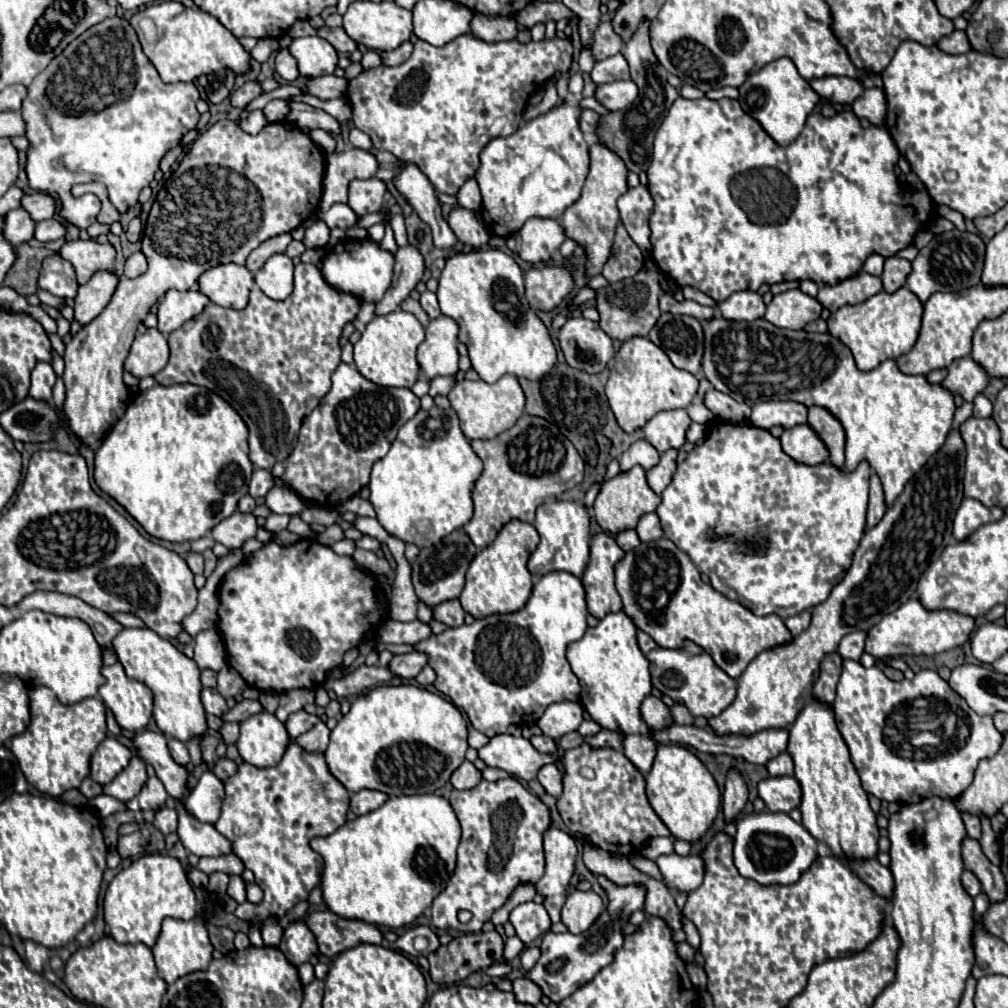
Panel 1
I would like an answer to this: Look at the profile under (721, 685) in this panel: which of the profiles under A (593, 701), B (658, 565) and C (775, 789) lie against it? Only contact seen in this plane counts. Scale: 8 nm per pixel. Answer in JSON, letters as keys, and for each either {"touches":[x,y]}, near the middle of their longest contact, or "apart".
{"A":{"touches":[649,670]},"B":{"touches":[703,652]},"C":"apart"}

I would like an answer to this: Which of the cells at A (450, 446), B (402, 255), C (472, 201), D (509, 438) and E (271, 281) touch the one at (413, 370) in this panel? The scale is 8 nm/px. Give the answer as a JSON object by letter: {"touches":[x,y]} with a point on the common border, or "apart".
{"A":"apart","B":{"touches":[387,313]},"C":"apart","D":"apart","E":"apart"}

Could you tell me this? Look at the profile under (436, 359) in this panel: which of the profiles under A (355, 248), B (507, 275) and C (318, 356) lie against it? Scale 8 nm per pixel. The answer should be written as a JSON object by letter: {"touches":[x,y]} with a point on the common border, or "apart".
{"A":"apart","B":{"touches":[456,323]},"C":"apart"}

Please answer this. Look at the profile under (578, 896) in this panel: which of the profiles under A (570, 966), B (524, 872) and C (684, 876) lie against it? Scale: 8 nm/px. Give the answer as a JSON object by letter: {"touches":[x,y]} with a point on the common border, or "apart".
{"A":{"touches":[590,926]},"B":"apart","C":"apart"}

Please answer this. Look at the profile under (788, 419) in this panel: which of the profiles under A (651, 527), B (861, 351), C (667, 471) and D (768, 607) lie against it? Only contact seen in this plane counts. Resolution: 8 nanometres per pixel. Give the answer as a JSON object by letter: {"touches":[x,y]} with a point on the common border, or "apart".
{"A":"apart","B":"apart","C":"apart","D":{"touches":[756,426]}}

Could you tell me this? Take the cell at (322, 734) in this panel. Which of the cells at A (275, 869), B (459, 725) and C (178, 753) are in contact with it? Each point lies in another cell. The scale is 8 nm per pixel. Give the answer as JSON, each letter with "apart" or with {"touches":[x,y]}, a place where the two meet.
{"A":{"touches":[307,749]},"B":{"touches":[328,742]},"C":"apart"}

